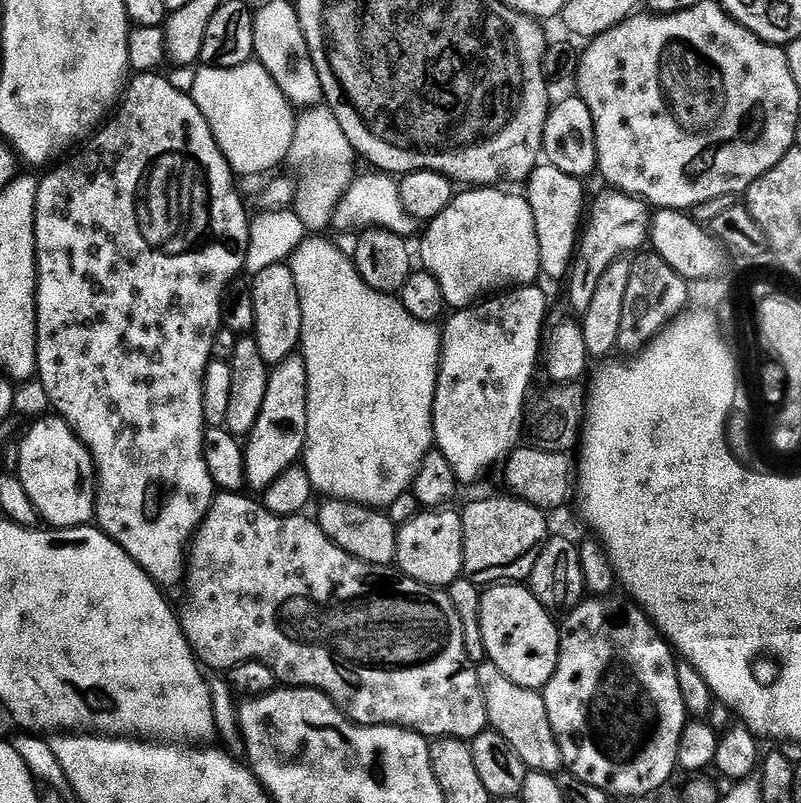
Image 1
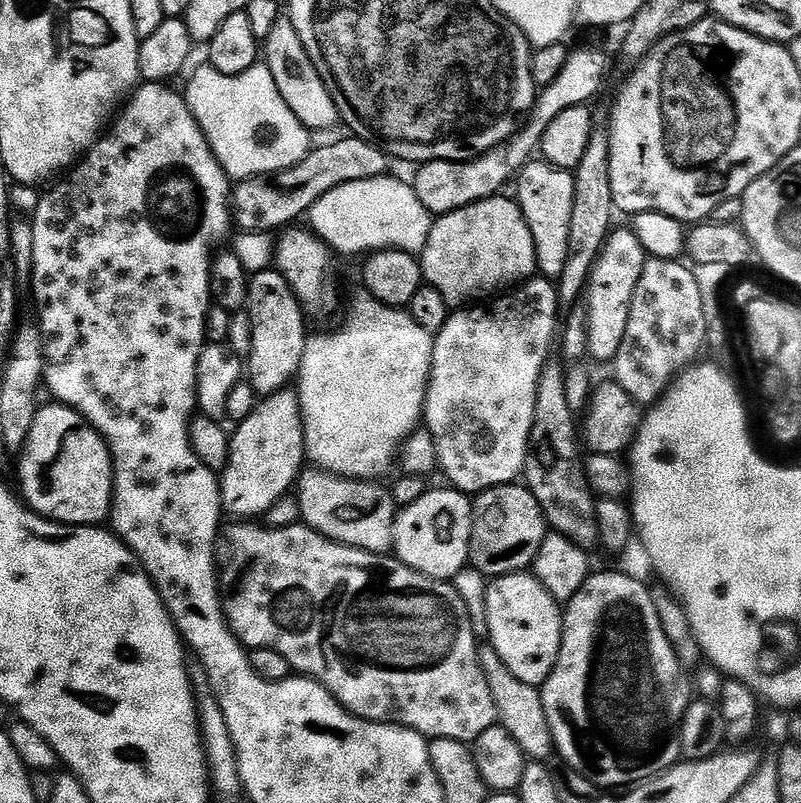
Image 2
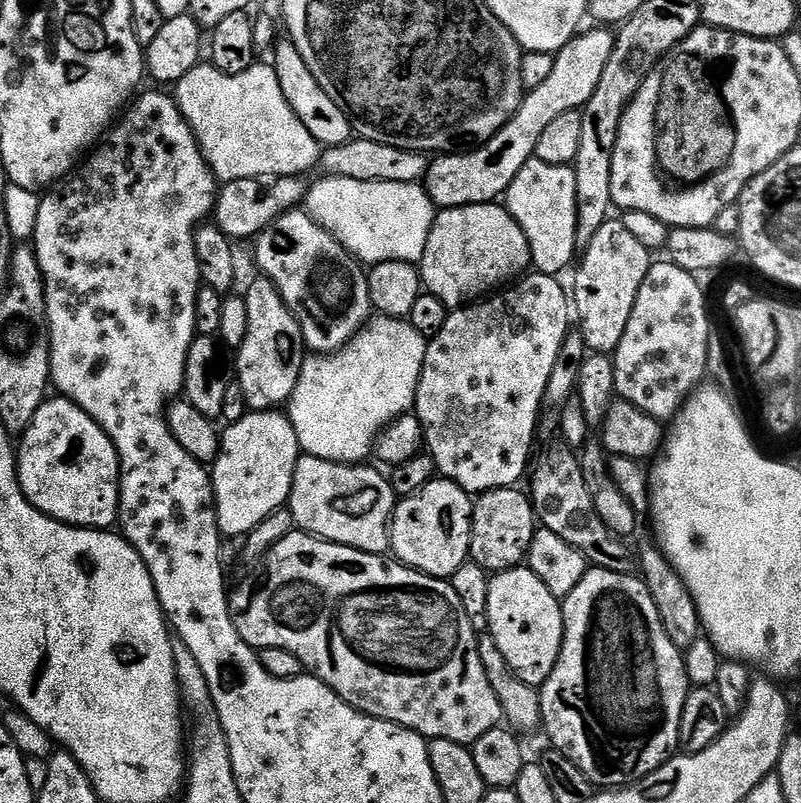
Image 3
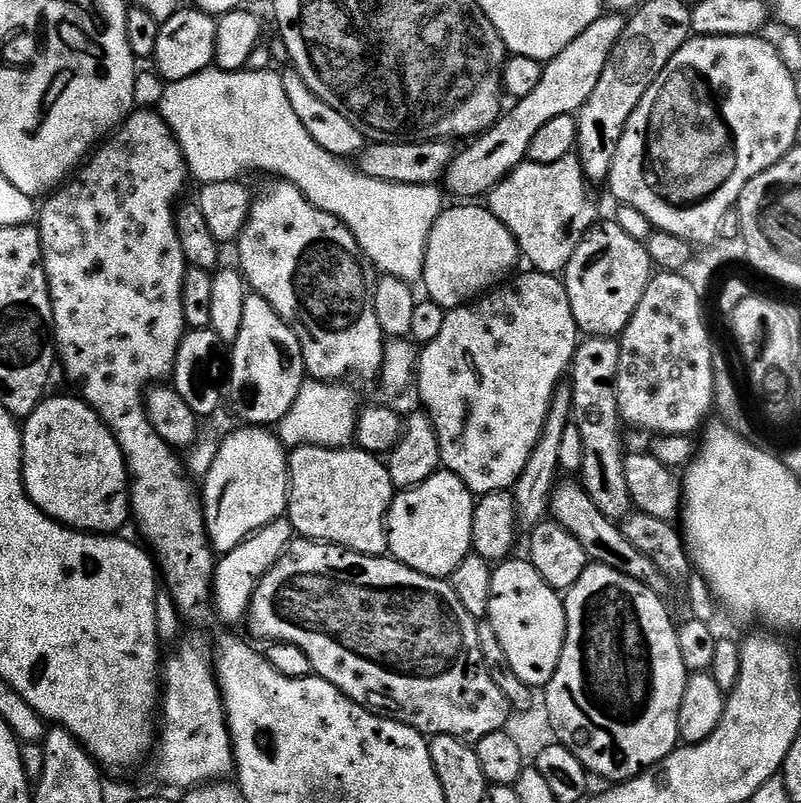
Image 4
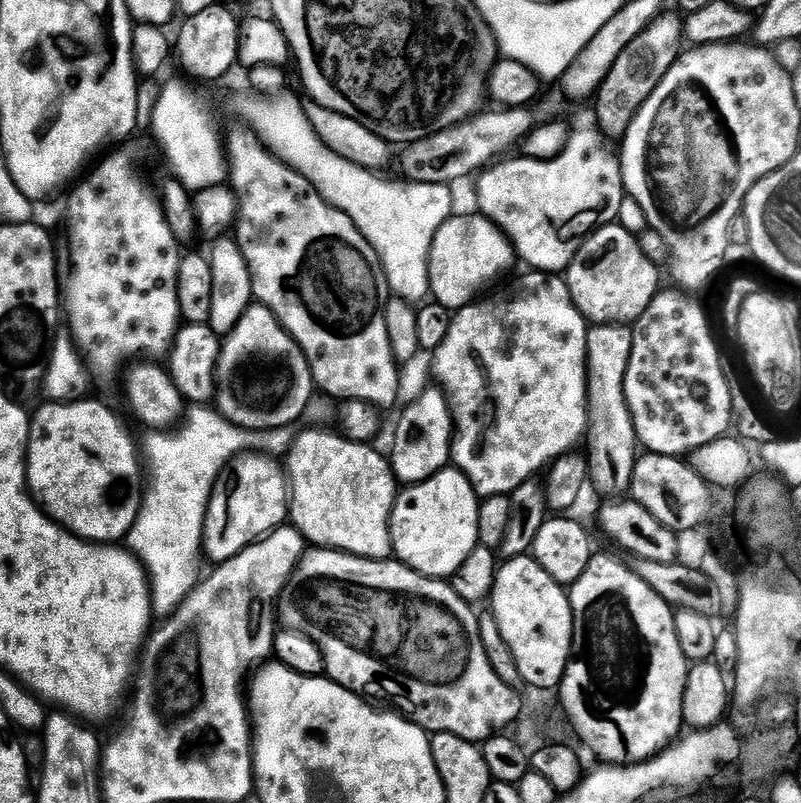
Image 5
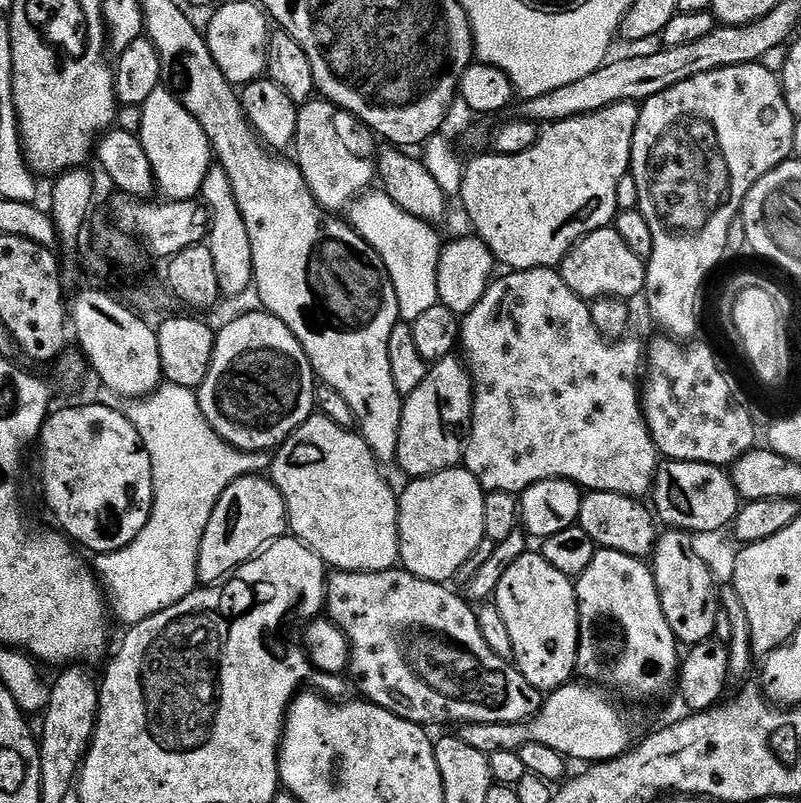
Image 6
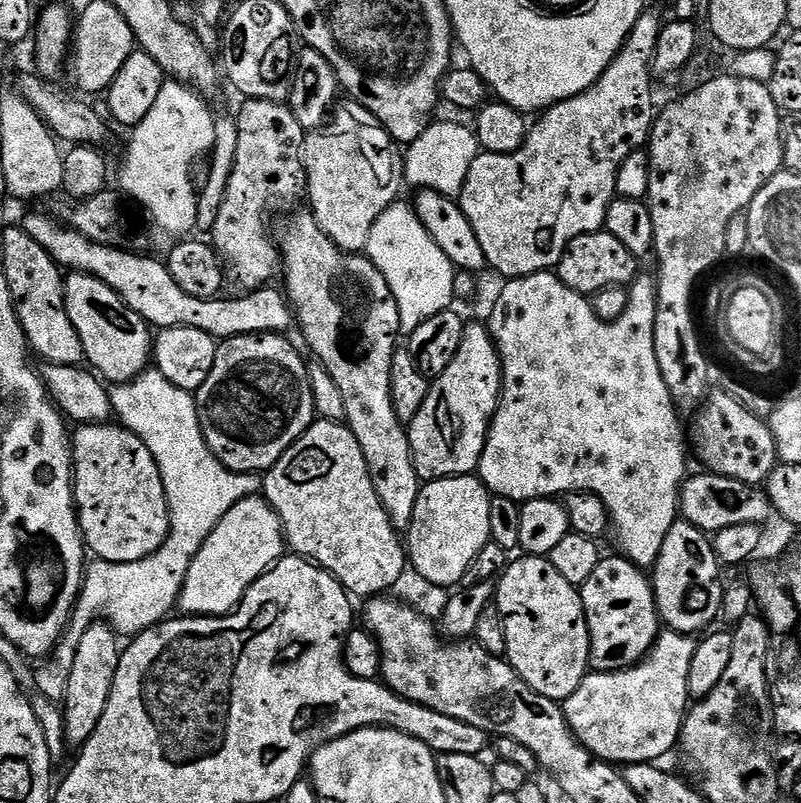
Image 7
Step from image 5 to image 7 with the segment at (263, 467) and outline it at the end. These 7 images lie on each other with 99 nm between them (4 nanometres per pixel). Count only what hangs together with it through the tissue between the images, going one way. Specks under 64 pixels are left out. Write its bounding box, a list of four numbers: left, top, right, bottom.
[179,495,286,614]

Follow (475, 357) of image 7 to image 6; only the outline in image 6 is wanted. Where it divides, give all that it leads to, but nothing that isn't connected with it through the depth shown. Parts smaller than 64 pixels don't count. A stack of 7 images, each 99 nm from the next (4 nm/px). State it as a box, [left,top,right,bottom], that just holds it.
[396,355,472,478]

